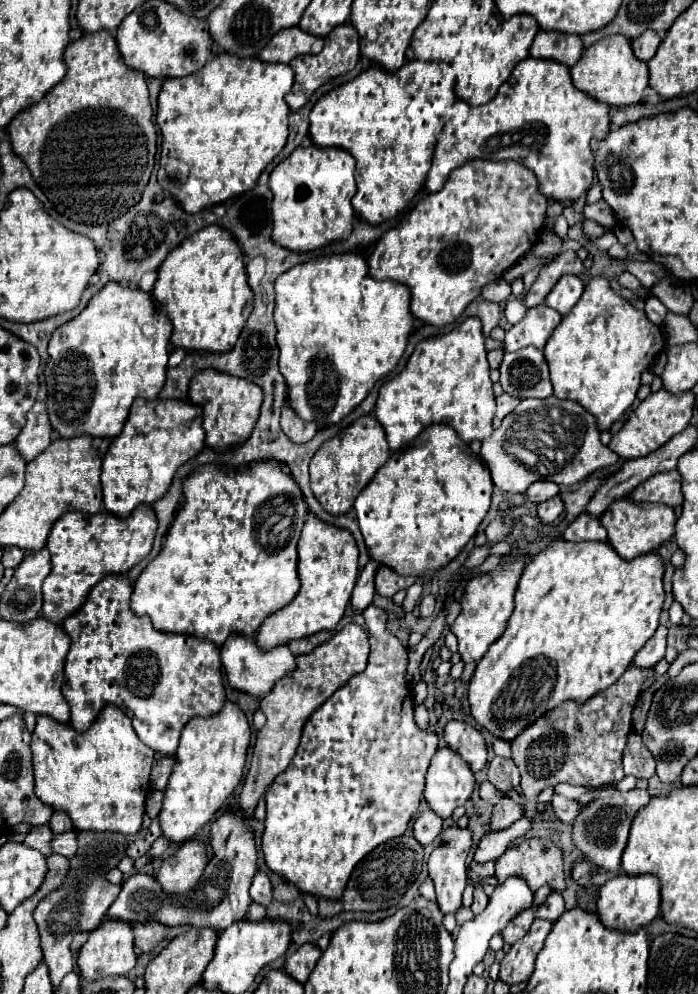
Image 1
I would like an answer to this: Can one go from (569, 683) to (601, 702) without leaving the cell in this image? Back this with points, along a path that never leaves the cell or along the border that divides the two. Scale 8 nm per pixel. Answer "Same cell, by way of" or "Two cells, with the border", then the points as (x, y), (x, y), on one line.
Two cells, with the border (556, 708), (565, 700), (576, 700), (577, 702), (585, 703), (591, 696), (601, 692), (601, 690), (606, 690), (618, 680)

